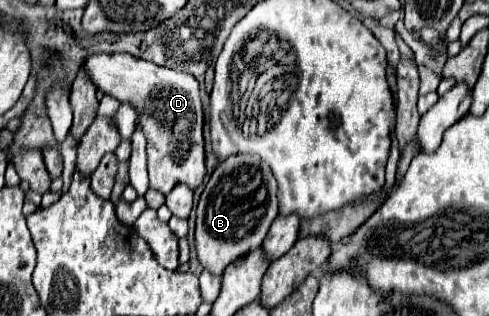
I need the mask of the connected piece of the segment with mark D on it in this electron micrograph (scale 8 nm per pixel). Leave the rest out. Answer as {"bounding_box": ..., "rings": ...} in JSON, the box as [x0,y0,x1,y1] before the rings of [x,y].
{"bounding_box":[85,53,207,195],"rings":[[[127,53],[91,55],[85,59],[85,69],[103,93],[119,99],[121,103],[131,103],[137,109],[139,123],[147,135],[147,171],[151,189],[165,195],[177,183],[197,189],[207,171],[203,149],[203,105],[197,79],[189,73],[135,59]]]}

